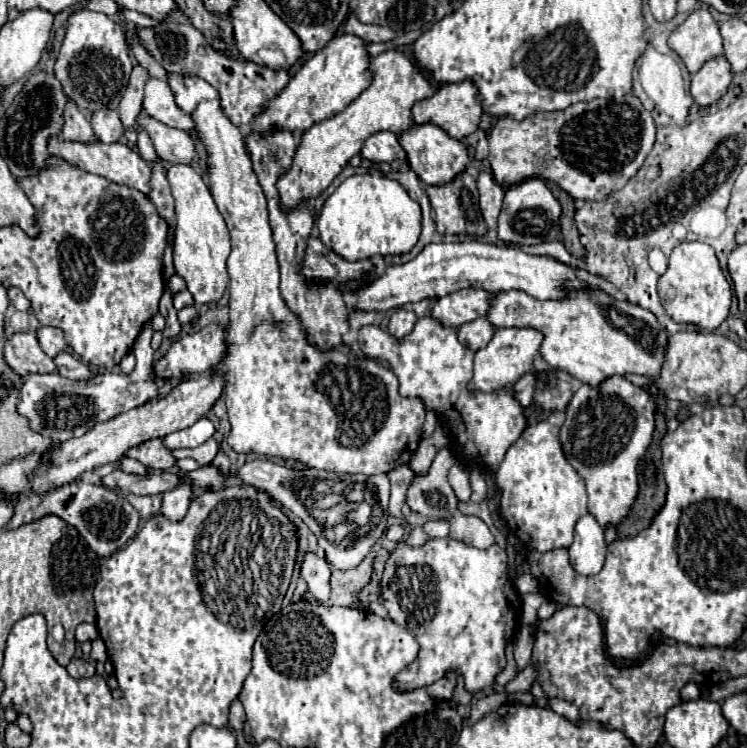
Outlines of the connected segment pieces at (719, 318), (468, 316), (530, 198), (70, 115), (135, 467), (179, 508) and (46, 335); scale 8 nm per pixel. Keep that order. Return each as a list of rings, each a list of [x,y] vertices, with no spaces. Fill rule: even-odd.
[[[681,242],[673,248],[667,272],[659,278],[657,294],[669,318],[683,324],[695,324],[705,330],[719,328],[731,306],[731,286],[721,272],[713,248],[703,242]]]
[[[477,288],[451,292],[443,298],[437,298],[437,302],[431,308],[431,318],[445,326],[461,326],[479,316],[485,316],[491,296],[491,292]]]
[[[527,178],[519,184],[513,184],[505,192],[503,210],[499,214],[499,226],[497,234],[499,240],[505,244],[541,244],[541,242],[553,242],[561,240],[561,204],[555,198],[555,194],[549,190],[545,180],[541,178]],[[523,210],[539,210],[539,214],[519,214]]]
[[[67,100],[65,112],[63,112],[63,130],[61,136],[65,140],[79,140],[79,142],[91,142],[95,140],[95,132],[87,118],[81,114],[75,102]]]
[[[121,456],[119,458],[119,468],[127,474],[139,474],[139,472],[147,472],[147,468],[143,468],[143,464],[139,464],[137,460],[133,458],[127,458],[127,456]]]
[[[183,482],[177,488],[173,488],[171,492],[163,494],[163,508],[161,508],[161,512],[171,522],[179,522],[179,520],[185,518],[189,504],[191,504],[191,484]]]
[[[53,326],[37,328],[37,340],[39,340],[43,352],[51,358],[55,356],[55,352],[65,350],[65,338],[63,338],[63,332],[59,328],[53,328]]]

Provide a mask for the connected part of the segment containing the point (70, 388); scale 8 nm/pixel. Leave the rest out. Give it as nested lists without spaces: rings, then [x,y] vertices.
[[[149,321],[133,346],[133,354],[137,356],[137,366],[127,376],[105,372],[105,374],[95,374],[89,380],[71,380],[71,378],[63,378],[59,372],[29,374],[27,378],[23,378],[23,384],[19,388],[17,412],[29,420],[31,430],[35,430],[37,434],[57,442],[65,442],[69,438],[83,436],[99,422],[107,422],[123,412],[129,412],[131,408],[143,406],[145,402],[151,400],[151,396],[155,396],[155,382],[151,376],[153,332]]]

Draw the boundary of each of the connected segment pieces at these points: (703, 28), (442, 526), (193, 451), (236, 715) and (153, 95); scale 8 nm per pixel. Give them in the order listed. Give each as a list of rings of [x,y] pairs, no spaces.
[[[695,10],[669,36],[669,46],[679,54],[689,74],[695,74],[707,60],[723,54],[719,26],[709,10]]]
[[[431,520],[423,524],[423,530],[431,536],[431,538],[447,538],[449,536],[449,524],[445,520]]]
[[[209,438],[205,444],[201,444],[201,446],[197,446],[197,448],[187,448],[187,450],[173,450],[171,454],[175,456],[175,458],[187,458],[187,456],[191,456],[191,458],[195,458],[199,464],[211,464],[213,462],[213,458],[215,458],[215,454],[217,454],[217,444],[215,444],[215,438]]]
[[[235,700],[231,704],[231,712],[229,712],[229,726],[233,730],[241,730],[245,722],[245,712],[243,712],[243,704],[239,704],[239,700]]]
[[[149,78],[145,84],[145,98],[143,98],[143,110],[149,116],[155,116],[157,120],[163,120],[163,124],[173,128],[183,128],[195,138],[195,132],[191,132],[191,116],[185,112],[179,112],[179,106],[175,104],[171,96],[171,88],[159,78]]]

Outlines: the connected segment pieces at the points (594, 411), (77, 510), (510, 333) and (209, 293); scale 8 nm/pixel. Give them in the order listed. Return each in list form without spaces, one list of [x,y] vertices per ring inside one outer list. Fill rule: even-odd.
[[[623,376],[605,378],[599,386],[583,384],[567,406],[565,422],[559,430],[561,448],[567,462],[585,480],[589,512],[601,528],[617,526],[625,520],[637,498],[637,464],[651,444],[655,408],[655,398],[645,388],[627,382]]]
[[[83,480],[65,484],[57,488],[55,492],[51,492],[39,504],[33,520],[45,514],[51,514],[51,512],[55,512],[67,524],[77,528],[79,534],[87,540],[89,548],[97,552],[99,556],[111,556],[113,552],[123,548],[127,540],[131,540],[137,534],[137,524],[139,524],[139,512],[127,500],[121,500],[117,492],[111,492],[109,488],[103,488],[103,486],[87,484]]]
[[[497,328],[491,342],[475,354],[473,378],[469,382],[469,390],[495,392],[505,386],[515,384],[519,376],[533,370],[533,358],[539,354],[539,344],[543,336],[533,328]]]
[[[171,164],[167,168],[167,180],[171,196],[175,198],[175,246],[173,264],[175,272],[187,282],[187,290],[193,294],[195,304],[215,304],[227,288],[227,256],[231,252],[229,230],[221,212],[217,210],[207,184],[191,164]]]

